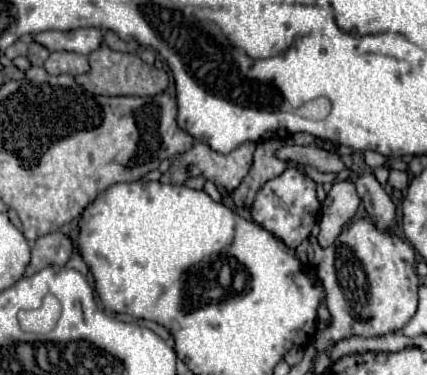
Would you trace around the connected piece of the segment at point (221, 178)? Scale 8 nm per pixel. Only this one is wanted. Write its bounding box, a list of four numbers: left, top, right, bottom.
[162,142,256,190]

